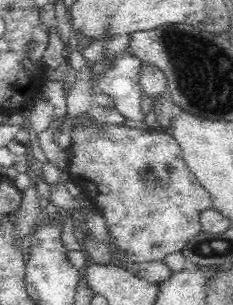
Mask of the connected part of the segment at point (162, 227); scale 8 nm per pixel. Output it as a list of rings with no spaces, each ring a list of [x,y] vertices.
[[[86,121],[83,125],[69,127],[68,137],[69,171],[66,178],[77,184],[91,205],[104,216],[110,234],[125,253],[128,263],[162,261],[169,253],[184,248],[185,241],[202,230],[200,213],[212,209],[211,196],[188,168],[178,141],[168,130],[143,130],[125,124]]]

